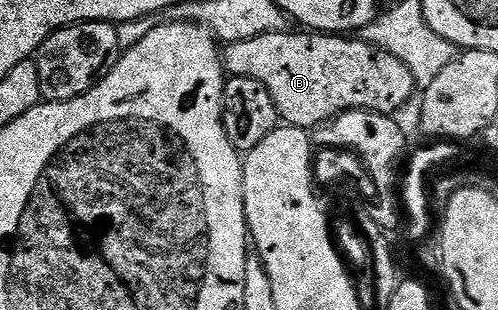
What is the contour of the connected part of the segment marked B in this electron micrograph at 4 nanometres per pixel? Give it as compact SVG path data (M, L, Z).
M289 30L274 34L258 34L246 42L229 44L223 49L225 73L229 77L254 78L266 86L281 121L285 125L305 130L315 130L321 124L342 112L366 110L385 114L399 113L399 108L417 91L415 78L402 62L388 52L346 34L329 34L311 30Z

